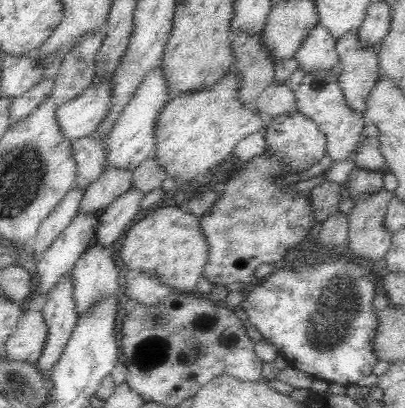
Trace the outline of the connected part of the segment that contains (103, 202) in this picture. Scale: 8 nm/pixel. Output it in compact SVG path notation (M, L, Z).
M107 167L98 179L85 189L79 213L100 215L121 195L133 187L133 171L128 168Z

